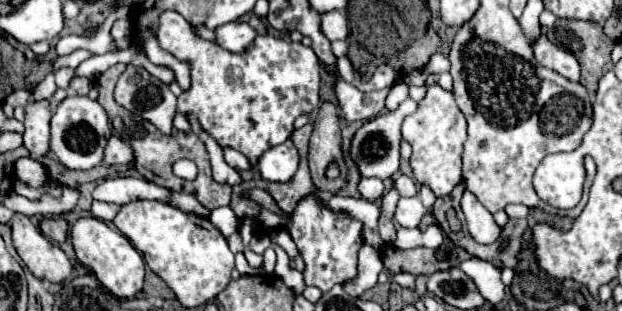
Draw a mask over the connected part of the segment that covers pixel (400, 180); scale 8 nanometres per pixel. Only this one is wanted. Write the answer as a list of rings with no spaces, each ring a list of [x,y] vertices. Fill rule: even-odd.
[[[397,175],[395,177],[395,189],[399,189],[401,197],[415,197],[417,195],[417,187],[415,187],[413,179],[407,177],[407,175]]]

